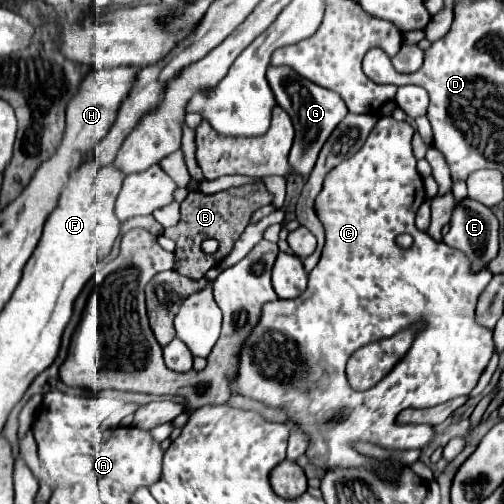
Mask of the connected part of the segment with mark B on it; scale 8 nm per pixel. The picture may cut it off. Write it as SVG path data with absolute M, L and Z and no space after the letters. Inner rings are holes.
M258 180L254 184L246 184L246 186L238 186L238 188L228 188L216 194L200 194L200 192L190 192L184 202L180 204L180 222L172 228L164 230L166 238L172 238L176 242L176 272L182 276L188 276L192 280L200 280L204 278L204 274L214 268L216 264L220 264L220 260L224 256L228 256L228 252L232 250L234 242L238 240L238 236L244 232L244 228L250 222L250 216L270 204L274 200L274 196L266 190L264 182ZM206 238L216 238L220 242L220 248L216 254L204 254L200 250L202 240Z

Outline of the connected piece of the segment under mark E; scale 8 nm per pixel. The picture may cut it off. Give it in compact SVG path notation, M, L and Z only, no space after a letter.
M466 198L454 206L450 232L442 242L466 252L474 268L482 268L498 254L498 220L488 206Z

